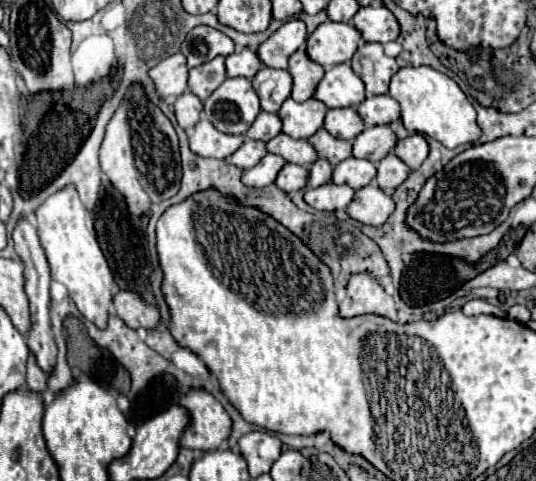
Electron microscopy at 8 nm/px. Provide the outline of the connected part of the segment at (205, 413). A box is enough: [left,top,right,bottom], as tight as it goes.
[179,391,233,451]

